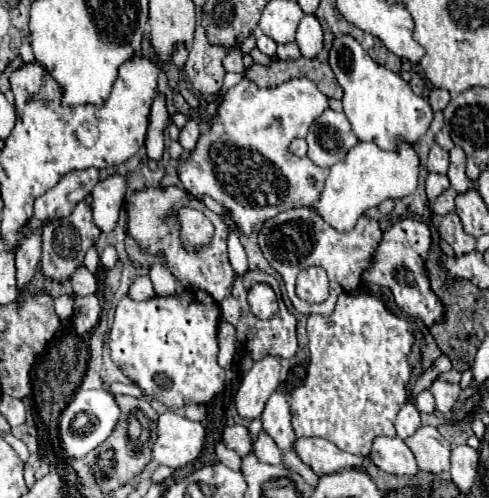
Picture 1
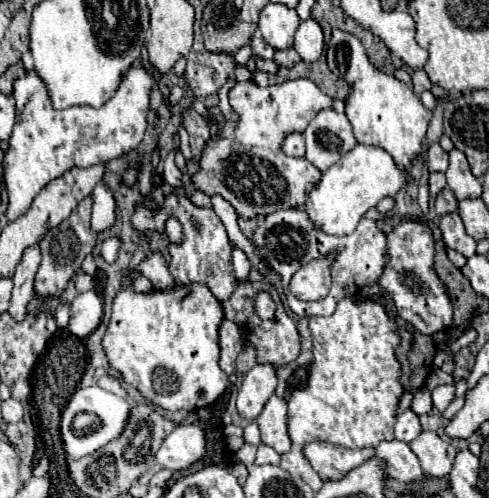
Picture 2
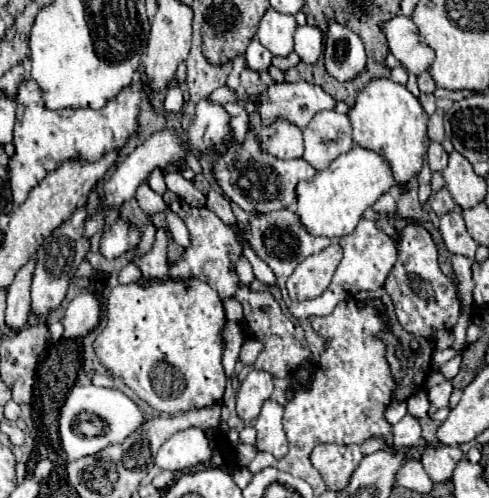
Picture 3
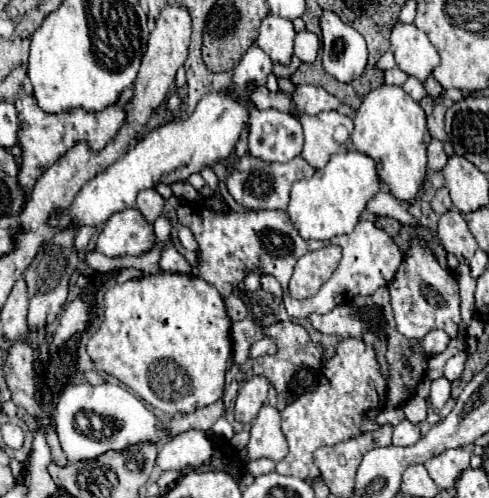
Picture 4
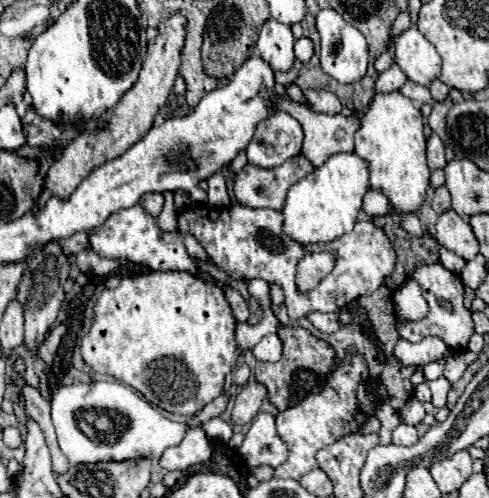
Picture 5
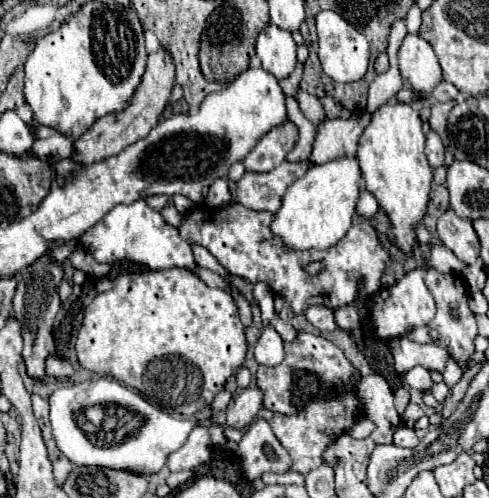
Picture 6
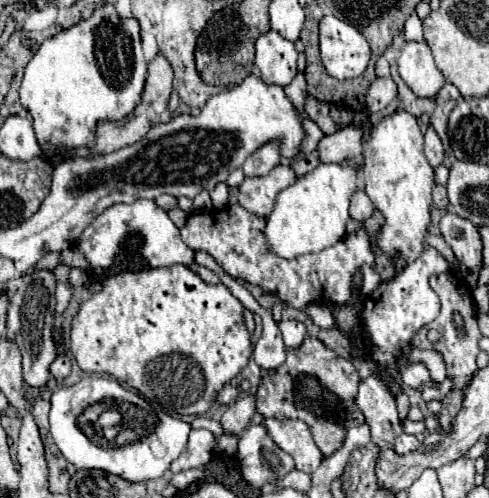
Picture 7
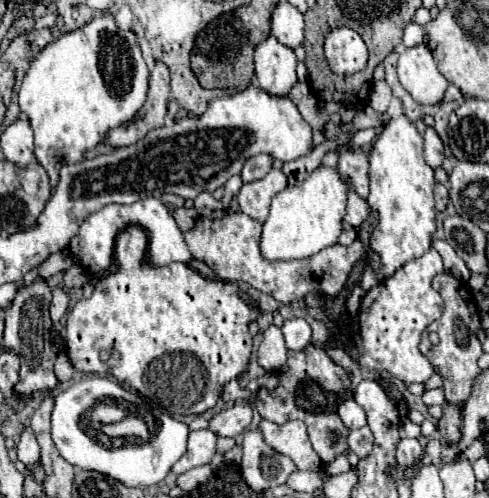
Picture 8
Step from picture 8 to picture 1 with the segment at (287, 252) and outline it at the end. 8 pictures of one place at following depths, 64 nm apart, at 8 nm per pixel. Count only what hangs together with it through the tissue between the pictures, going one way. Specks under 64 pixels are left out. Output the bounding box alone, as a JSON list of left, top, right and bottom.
[316,142,420,232]

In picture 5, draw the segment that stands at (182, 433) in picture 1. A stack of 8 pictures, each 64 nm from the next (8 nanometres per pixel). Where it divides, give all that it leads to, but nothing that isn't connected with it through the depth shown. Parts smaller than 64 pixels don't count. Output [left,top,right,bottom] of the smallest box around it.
[160,428,212,470]

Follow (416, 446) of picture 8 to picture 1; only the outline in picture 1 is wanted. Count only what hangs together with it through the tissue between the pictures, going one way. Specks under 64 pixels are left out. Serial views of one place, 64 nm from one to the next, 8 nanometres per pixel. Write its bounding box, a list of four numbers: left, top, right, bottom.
[396,400,420,438]

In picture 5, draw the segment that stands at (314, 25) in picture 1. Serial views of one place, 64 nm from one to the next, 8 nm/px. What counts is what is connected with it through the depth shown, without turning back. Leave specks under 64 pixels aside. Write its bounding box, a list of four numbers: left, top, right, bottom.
[294,36,314,62]

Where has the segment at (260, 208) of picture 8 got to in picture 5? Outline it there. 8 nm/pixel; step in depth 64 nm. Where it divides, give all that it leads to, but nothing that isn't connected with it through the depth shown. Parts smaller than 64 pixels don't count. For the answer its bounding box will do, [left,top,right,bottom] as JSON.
[234,156,314,210]

